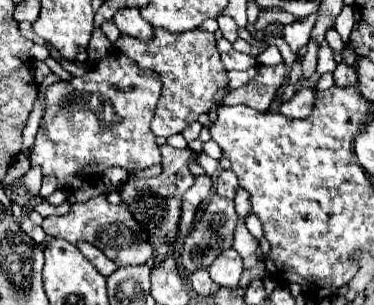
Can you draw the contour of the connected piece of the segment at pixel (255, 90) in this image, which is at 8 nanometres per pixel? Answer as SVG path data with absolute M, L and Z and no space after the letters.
M260 64L256 78L252 82L248 82L246 86L236 88L228 96L224 96L222 104L226 104L226 106L244 104L258 112L266 112L284 80L286 80L284 64L278 64L278 66L262 66Z

